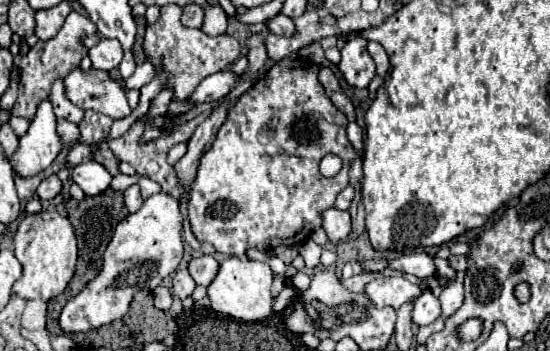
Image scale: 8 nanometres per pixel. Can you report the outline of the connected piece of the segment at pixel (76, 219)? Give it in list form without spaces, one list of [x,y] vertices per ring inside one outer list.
[[[106,189],[104,193],[94,195],[94,197],[86,197],[84,201],[76,201],[76,199],[70,197],[66,201],[66,213],[68,213],[68,219],[74,227],[76,239],[78,239],[78,265],[76,265],[76,273],[74,273],[72,281],[68,283],[66,291],[60,297],[48,301],[48,331],[50,331],[50,335],[60,335],[60,327],[58,327],[58,321],[56,321],[58,315],[60,315],[60,309],[64,307],[64,303],[70,297],[78,295],[80,289],[84,289],[84,285],[88,285],[88,281],[92,281],[92,277],[96,277],[96,273],[100,271],[100,257],[104,255],[104,249],[108,247],[108,241],[112,237],[112,229],[118,225],[118,221],[128,217],[122,193],[112,191],[112,189]]]

